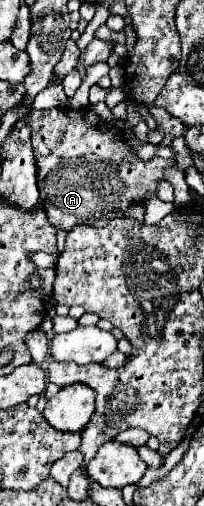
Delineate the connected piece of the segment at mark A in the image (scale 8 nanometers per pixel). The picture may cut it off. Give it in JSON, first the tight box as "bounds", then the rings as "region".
{"bounds":[27,109,175,231],"region":[[[47,109],[47,111],[31,111],[27,125],[31,127],[31,143],[33,153],[37,161],[37,185],[41,193],[41,205],[49,215],[49,221],[57,229],[71,231],[75,225],[93,225],[93,227],[105,227],[111,219],[123,217],[129,207],[135,203],[145,203],[147,195],[157,195],[159,181],[165,179],[165,169],[175,167],[173,159],[161,159],[153,157],[151,161],[143,163],[139,161],[125,141],[115,135],[121,133],[111,123],[97,119],[97,115],[91,109]]]}

